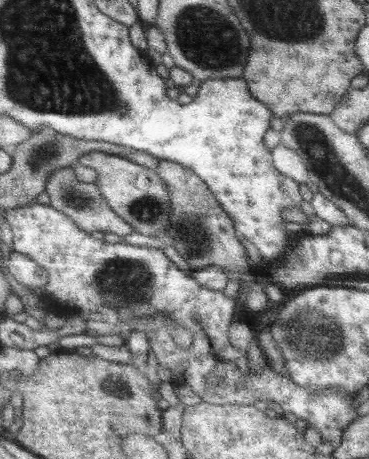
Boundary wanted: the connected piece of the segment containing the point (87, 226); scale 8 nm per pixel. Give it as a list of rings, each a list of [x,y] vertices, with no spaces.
[[[73,166],[61,167],[56,172],[52,172],[49,175],[48,184],[46,184],[46,193],[51,199],[50,206],[71,217],[87,233],[111,233],[122,238],[131,233],[136,233],[129,222],[126,222],[123,217],[111,209],[108,201],[102,195],[100,186],[97,183],[80,181]]]

